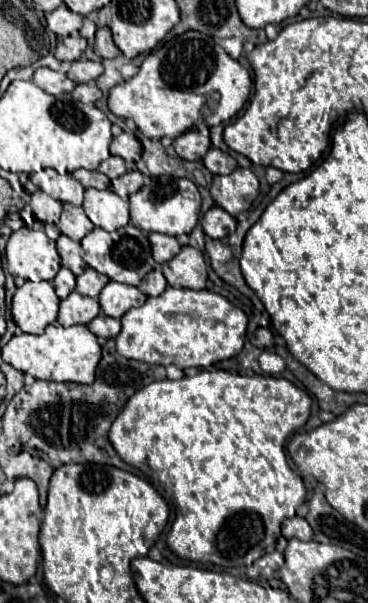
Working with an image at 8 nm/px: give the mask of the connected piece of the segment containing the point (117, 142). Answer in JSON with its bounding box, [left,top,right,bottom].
[110,132,142,164]

